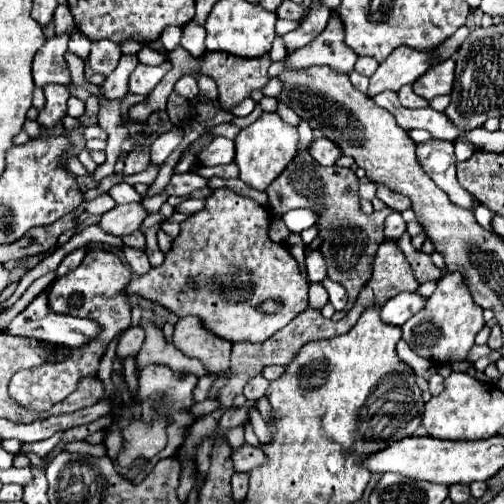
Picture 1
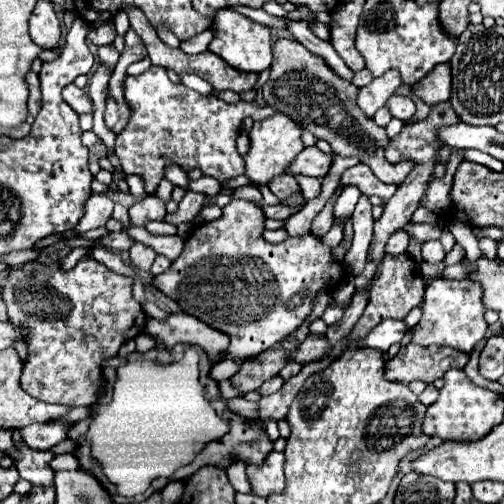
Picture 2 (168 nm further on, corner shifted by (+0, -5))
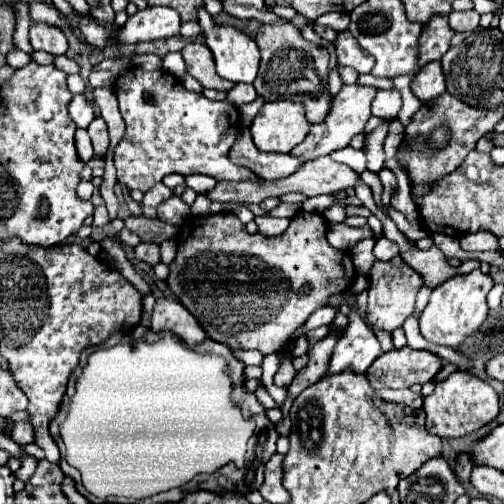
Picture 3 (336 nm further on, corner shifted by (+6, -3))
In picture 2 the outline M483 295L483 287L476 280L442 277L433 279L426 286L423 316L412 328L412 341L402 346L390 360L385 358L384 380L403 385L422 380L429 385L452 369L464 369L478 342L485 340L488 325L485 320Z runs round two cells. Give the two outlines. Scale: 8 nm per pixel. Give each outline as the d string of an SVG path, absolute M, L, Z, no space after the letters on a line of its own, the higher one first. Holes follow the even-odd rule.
M442 277L433 279L426 286L422 306L423 316L412 328L412 341L419 346L451 347L470 355L478 342L485 340L485 330L488 325L485 320L486 308L483 305L483 295L483 287L476 280Z
M411 341L410 344L402 346L400 349L390 360L385 358L384 380L388 380L388 383L408 385L415 380L422 380L426 385L429 385L452 369L464 369L469 361L469 355L451 347L419 346Z

